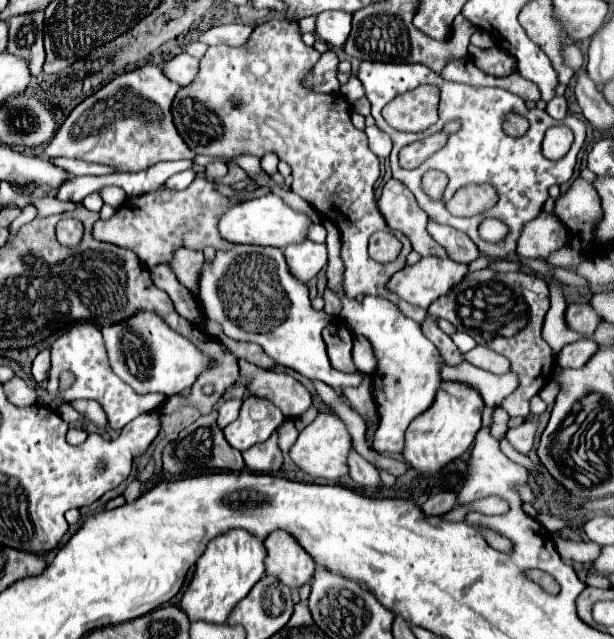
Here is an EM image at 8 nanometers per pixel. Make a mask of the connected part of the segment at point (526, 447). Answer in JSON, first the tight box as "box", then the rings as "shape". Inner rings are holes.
{"box":[505,422,537,454],"shape":[[[523,422],[521,426],[511,428],[511,430],[507,431],[505,438],[507,438],[517,452],[529,454],[531,448],[533,448],[535,432],[537,432],[537,422]]]}

